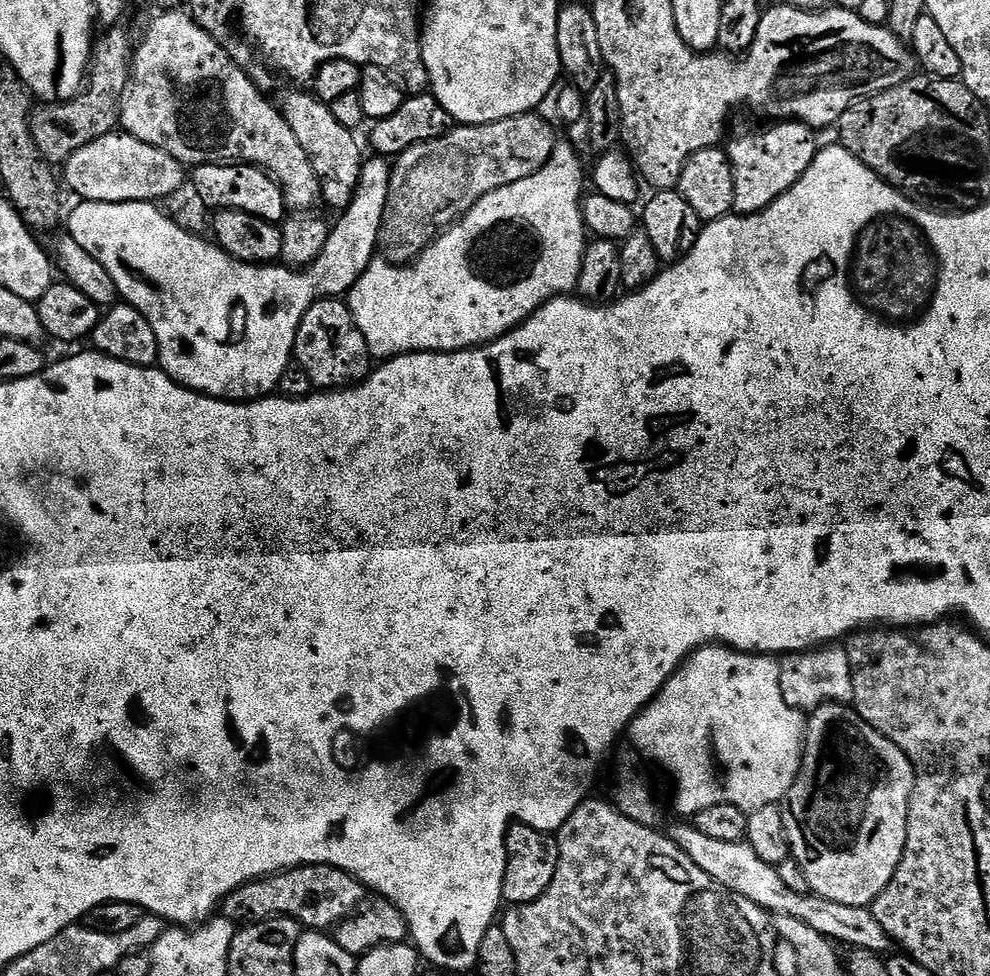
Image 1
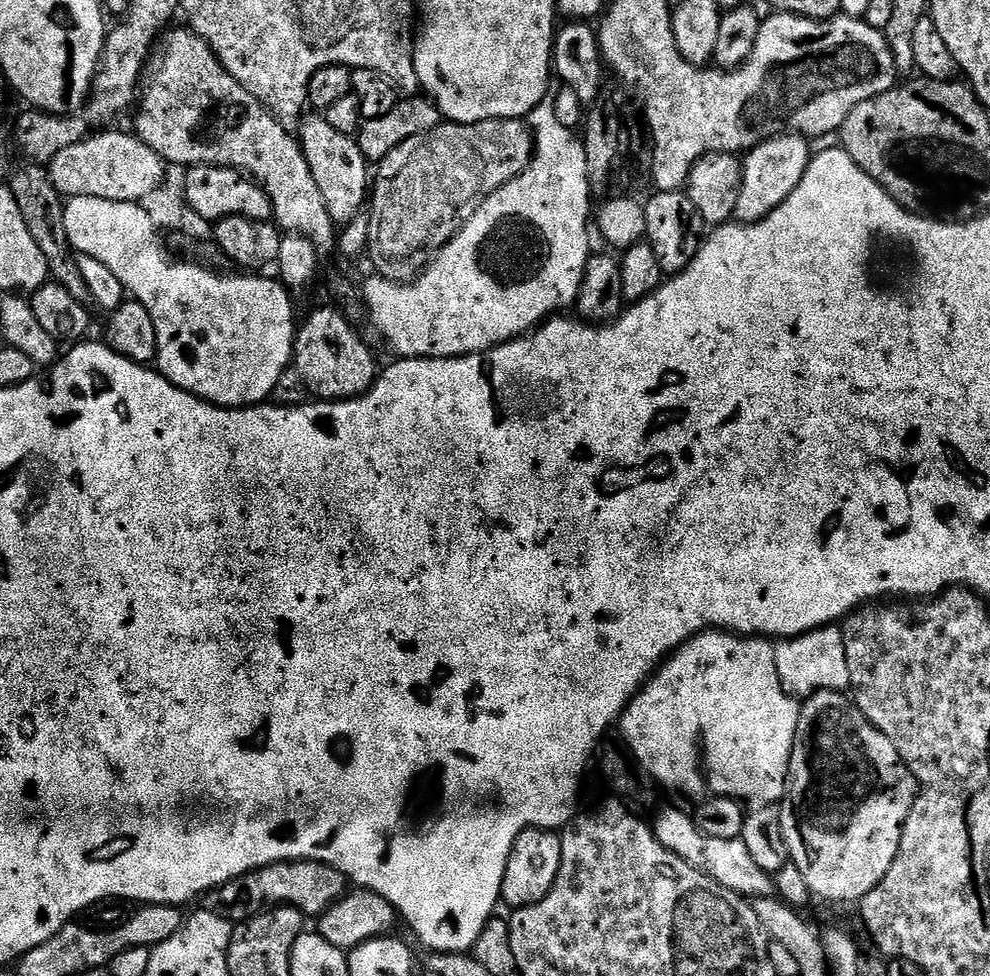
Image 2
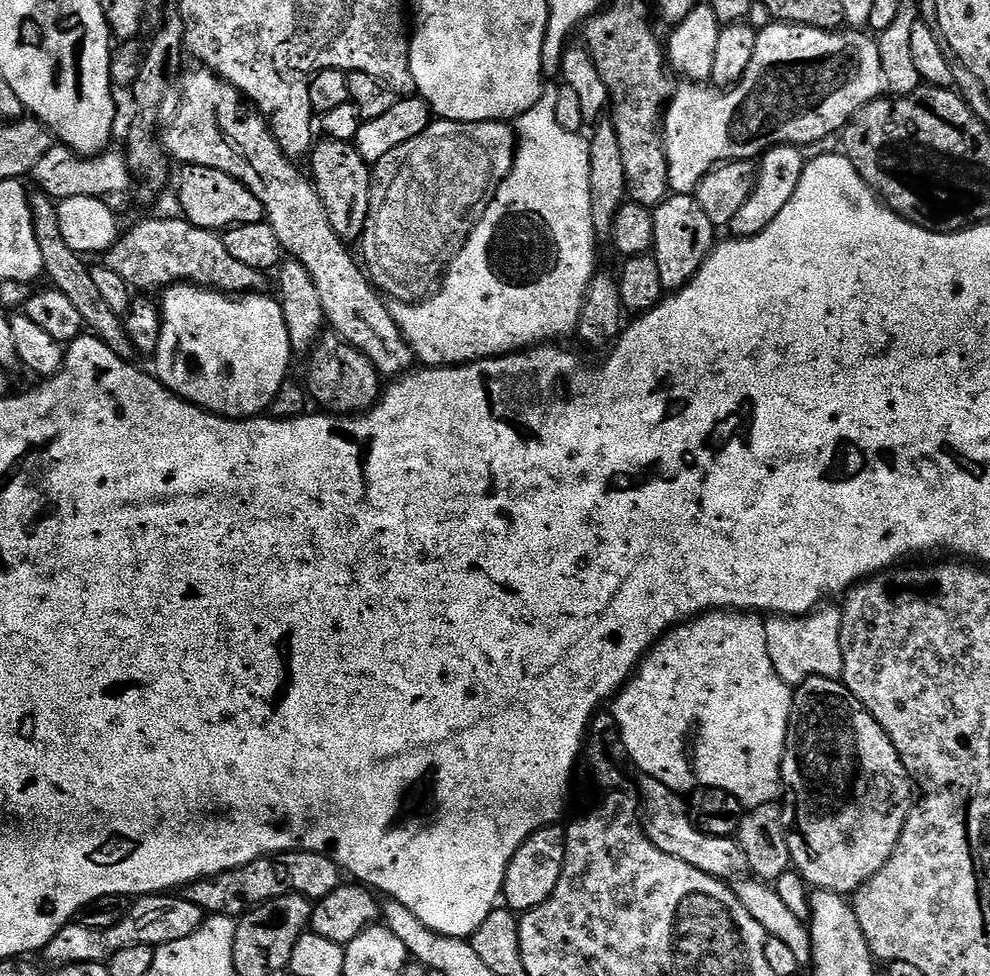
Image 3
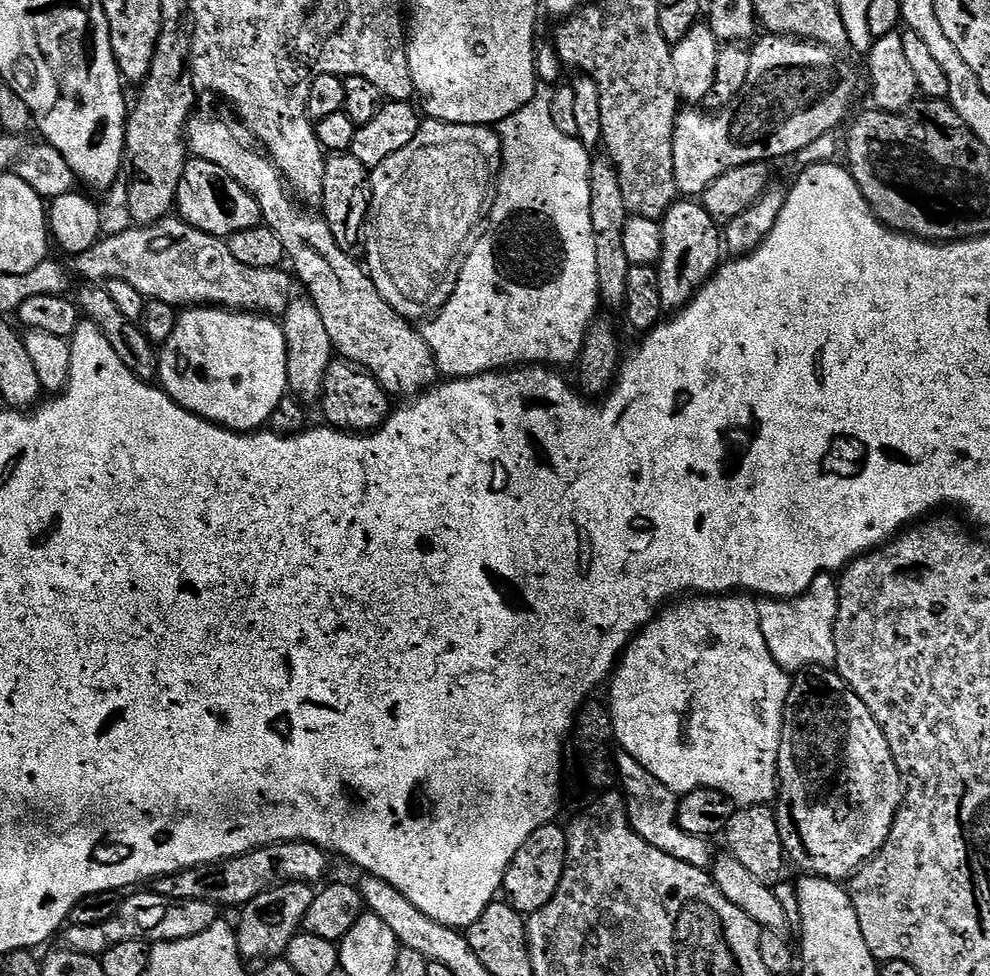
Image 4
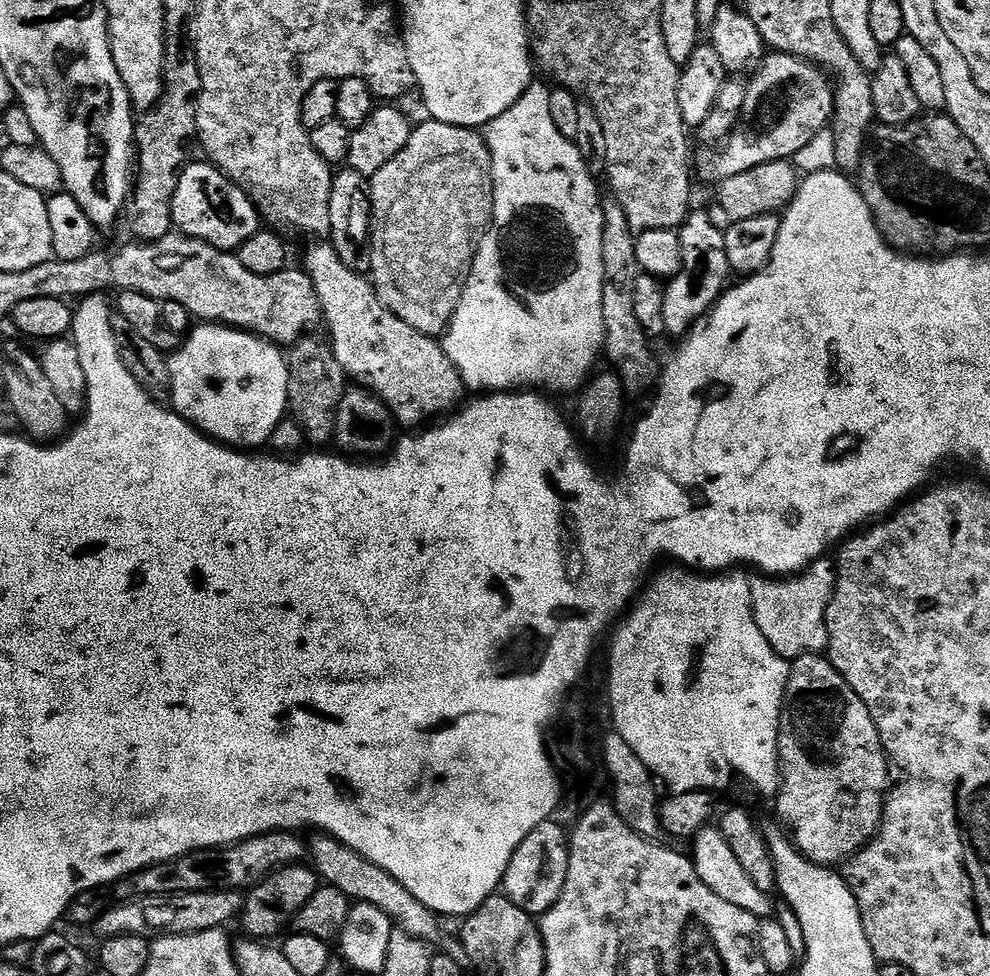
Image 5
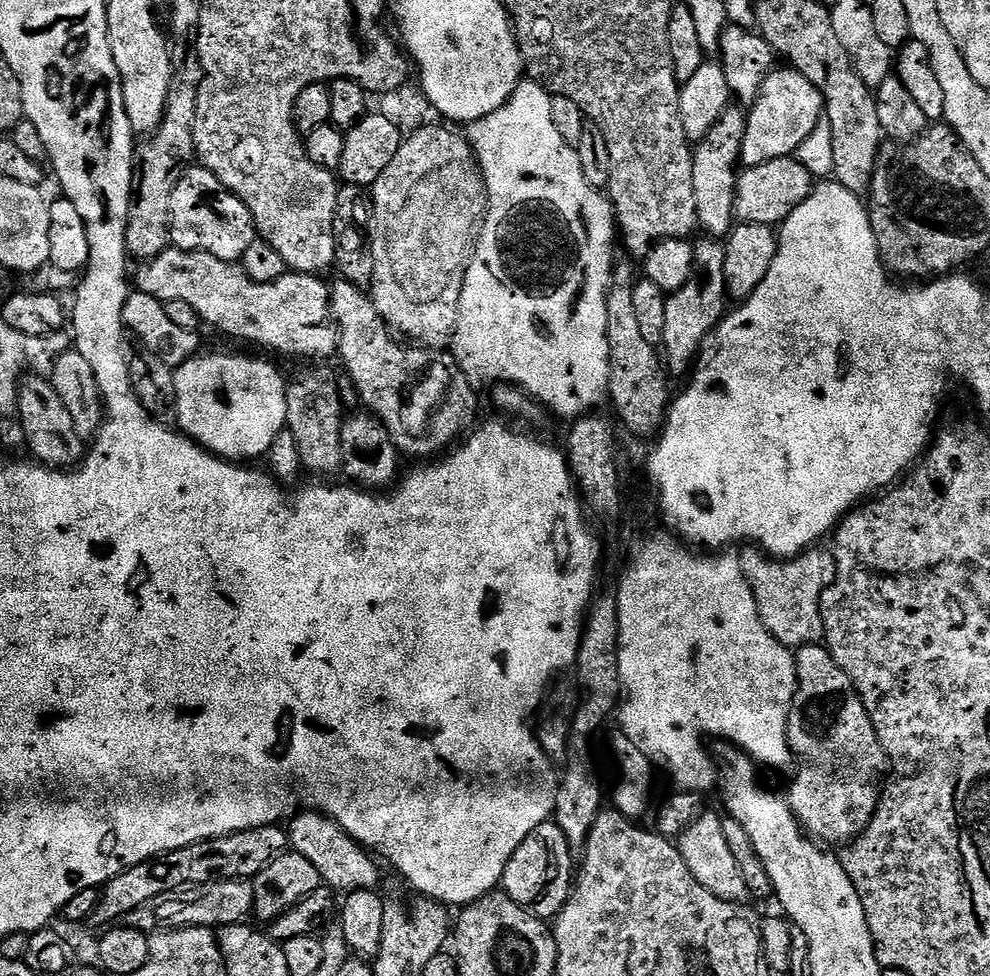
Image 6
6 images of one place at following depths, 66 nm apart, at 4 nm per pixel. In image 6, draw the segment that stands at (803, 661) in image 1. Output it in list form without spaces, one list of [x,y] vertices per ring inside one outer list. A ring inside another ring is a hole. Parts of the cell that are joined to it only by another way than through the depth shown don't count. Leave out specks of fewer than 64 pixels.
[[[744,546],[738,552],[745,578],[758,602],[762,626],[778,642],[797,650],[804,644],[815,644],[823,637],[824,627],[820,617],[820,599],[836,573],[836,560],[831,551],[813,546],[798,556],[773,558],[759,547]]]

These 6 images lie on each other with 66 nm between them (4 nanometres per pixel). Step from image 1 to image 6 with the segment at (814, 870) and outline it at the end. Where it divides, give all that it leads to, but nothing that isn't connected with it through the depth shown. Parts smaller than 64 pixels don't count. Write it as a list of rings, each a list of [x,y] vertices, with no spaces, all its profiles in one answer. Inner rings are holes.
[[[804,644],[797,649],[794,654],[795,658],[795,674],[796,689],[792,691],[792,702],[788,706],[788,725],[786,726],[786,742],[788,743],[788,755],[790,757],[791,767],[796,767],[796,773],[792,776],[792,789],[786,792],[788,804],[792,807],[797,820],[800,822],[801,828],[809,837],[815,838],[817,841],[824,840],[840,840],[839,842],[847,842],[856,839],[870,821],[876,812],[876,803],[880,801],[882,791],[882,779],[880,780],[880,760],[878,755],[878,745],[876,743],[876,731],[868,717],[866,706],[860,700],[860,695],[856,693],[856,687],[852,685],[852,679],[837,666],[833,656],[829,654],[828,649],[820,644]]]

